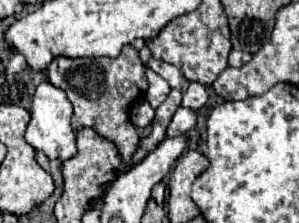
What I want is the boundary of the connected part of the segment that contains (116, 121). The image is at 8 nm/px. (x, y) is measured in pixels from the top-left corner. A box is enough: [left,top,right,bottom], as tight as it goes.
[46,45,148,165]

